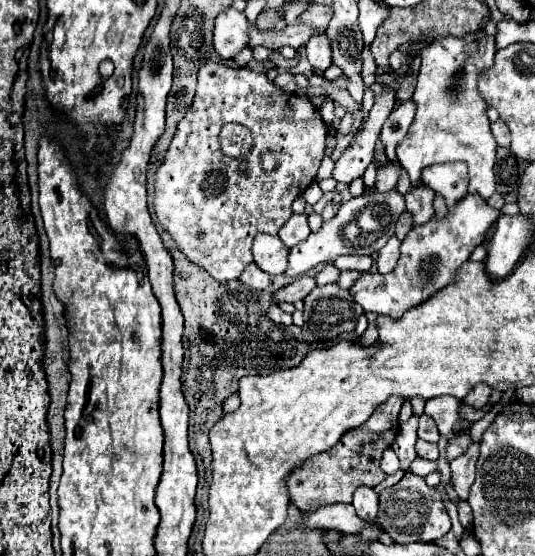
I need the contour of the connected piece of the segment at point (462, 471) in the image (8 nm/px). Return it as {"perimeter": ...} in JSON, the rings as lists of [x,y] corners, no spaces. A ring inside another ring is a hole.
{"perimeter":[[[471,443],[469,451],[451,461],[451,483],[459,499],[467,501],[469,487],[475,479],[475,463],[479,457],[479,443]]]}

